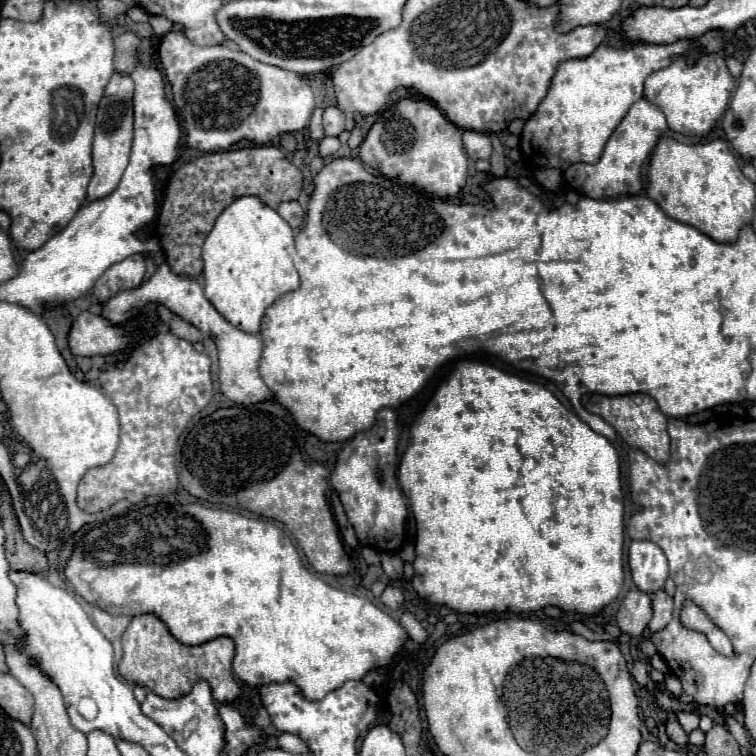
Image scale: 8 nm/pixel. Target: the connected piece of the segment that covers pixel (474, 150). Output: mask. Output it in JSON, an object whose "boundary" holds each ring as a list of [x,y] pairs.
{"boundary":[[[465,130],[463,132],[463,144],[465,144],[467,154],[473,160],[479,160],[479,158],[487,160],[491,156],[491,140],[489,140],[489,134],[485,134],[485,132]]]}

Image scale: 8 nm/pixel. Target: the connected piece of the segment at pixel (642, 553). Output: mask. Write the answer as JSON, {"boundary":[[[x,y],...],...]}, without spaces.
{"boundary":[[[633,540],[629,546],[629,568],[635,586],[645,592],[653,594],[663,588],[669,568],[663,550],[649,540]]]}

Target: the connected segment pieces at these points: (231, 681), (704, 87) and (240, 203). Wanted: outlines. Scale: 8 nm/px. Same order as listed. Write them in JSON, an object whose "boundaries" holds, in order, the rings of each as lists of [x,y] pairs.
{"boundaries":[[[[139,614],[121,636],[121,652],[113,648],[113,664],[119,680],[127,682],[131,690],[134,684],[139,684],[157,696],[179,698],[189,694],[195,682],[209,680],[213,696],[219,702],[233,702],[239,696],[239,686],[231,670],[233,654],[235,642],[229,636],[219,636],[199,646],[185,646],[155,614]]],[[[701,54],[699,60],[679,58],[671,66],[647,76],[643,96],[653,102],[667,118],[673,132],[685,136],[707,136],[715,122],[723,116],[731,92],[735,90],[735,78],[731,76],[723,56]]],[[[255,196],[237,198],[217,218],[203,244],[205,298],[235,328],[257,334],[265,310],[283,294],[299,288],[299,274],[293,266],[293,228]]]]}

